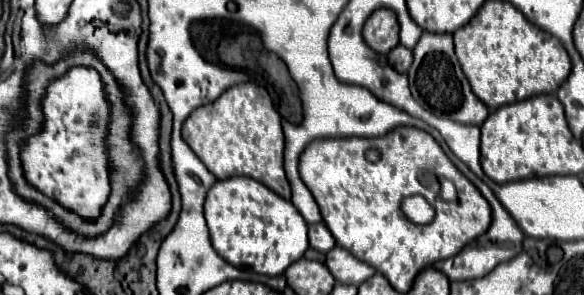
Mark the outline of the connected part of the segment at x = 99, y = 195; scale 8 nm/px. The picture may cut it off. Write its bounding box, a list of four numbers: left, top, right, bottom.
[21,66,111,216]

